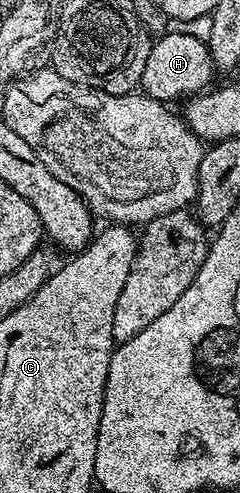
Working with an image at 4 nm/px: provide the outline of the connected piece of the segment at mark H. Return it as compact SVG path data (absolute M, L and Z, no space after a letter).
M171 30L152 43L149 58L145 62L145 74L141 74L139 83L142 95L172 102L171 100L182 101L184 98L197 96L200 92L210 89L214 76L217 76L217 69L215 60L207 49L206 39L199 37L198 40L191 32Z

